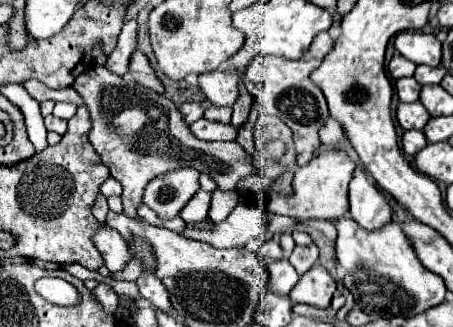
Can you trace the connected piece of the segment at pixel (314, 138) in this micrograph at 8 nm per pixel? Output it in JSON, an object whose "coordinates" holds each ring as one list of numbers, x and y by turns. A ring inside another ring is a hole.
{"coordinates":[[323,31,313,39,309,51,301,59,291,61,291,59,275,57,275,55,255,57,249,63,249,67,243,75,243,83,253,97,253,109,251,109,249,117,257,119,259,113,281,117,283,123,293,131,293,141,295,141,295,153,297,155,315,153,321,147,319,129,329,119,329,111,327,111,327,103,325,103,323,93,311,83,309,73,321,65,323,57,331,49,333,49,333,39,329,37,327,31]]}

